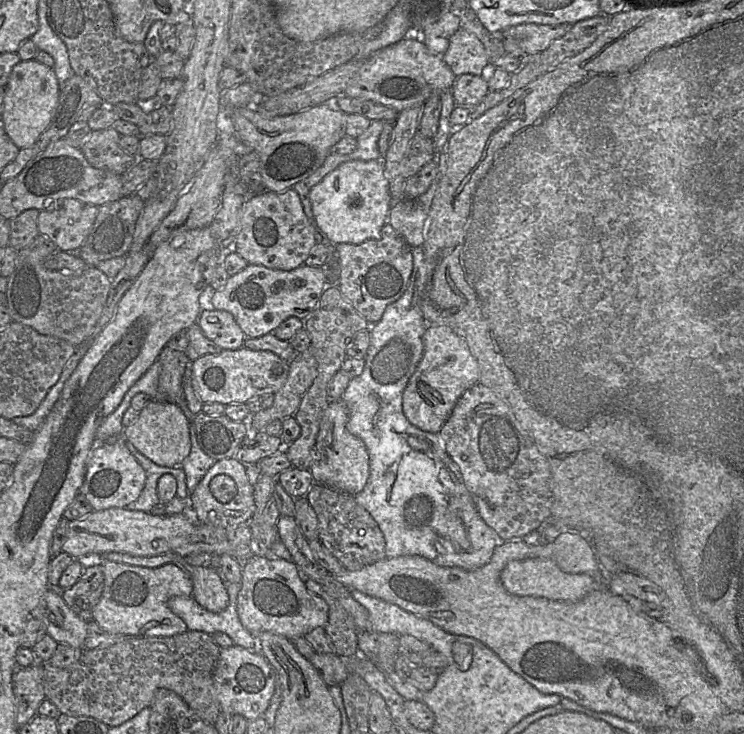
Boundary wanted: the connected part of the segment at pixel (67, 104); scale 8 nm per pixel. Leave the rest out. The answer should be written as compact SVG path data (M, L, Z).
M74 74L65 82L60 91L57 108L53 118L35 143L35 148L45 150L53 141L66 138L71 126L78 121L81 111L85 107L105 104L97 93L95 80L91 76Z

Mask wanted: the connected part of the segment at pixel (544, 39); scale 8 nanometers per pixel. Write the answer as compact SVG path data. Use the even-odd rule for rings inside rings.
M535 23L518 24L501 32L502 38L515 42L525 54L537 54L546 50L552 41L564 36L573 24L544 25Z

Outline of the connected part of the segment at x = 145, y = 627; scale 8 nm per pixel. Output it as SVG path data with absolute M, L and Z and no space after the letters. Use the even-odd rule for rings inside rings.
M103 560L105 582L99 602L93 610L94 620L104 631L126 637L169 637L187 631L185 622L168 607L168 600L174 596L192 596L193 584L190 576L173 563L148 568Z

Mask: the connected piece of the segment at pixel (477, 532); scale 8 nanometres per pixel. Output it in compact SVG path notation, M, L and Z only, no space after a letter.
M412 248L412 258L412 273L405 292L385 308L379 322L370 326L371 342L364 359L363 372L349 381L342 396L349 412L347 429L364 442L369 454L368 482L354 497L371 514L382 531L386 558L418 555L439 566L474 570L490 561L500 543L498 536L479 515L461 472L446 452L439 433L418 429L408 421L402 409L403 392L423 356L423 335L428 326L420 306L427 284L423 248Z

